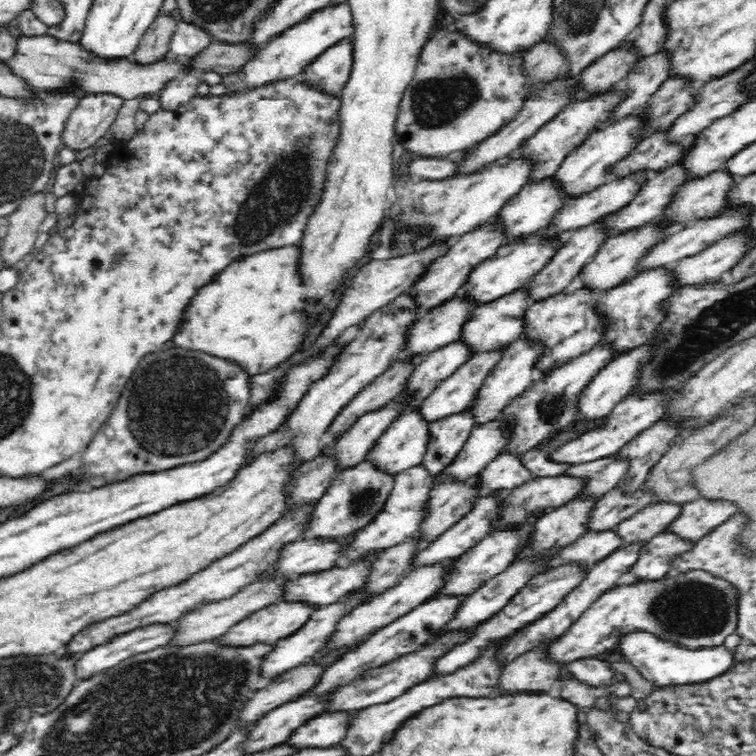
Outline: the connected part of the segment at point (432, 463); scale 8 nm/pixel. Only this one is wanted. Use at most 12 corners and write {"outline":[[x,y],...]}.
{"outline":[[468,410],[429,422],[418,465],[431,476],[477,425]]}

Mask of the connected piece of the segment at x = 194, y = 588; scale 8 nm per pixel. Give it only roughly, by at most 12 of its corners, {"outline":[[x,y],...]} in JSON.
{"outline":[[313,504],[128,612],[86,625],[65,644],[79,656],[115,636],[172,624],[234,596],[303,539]]}

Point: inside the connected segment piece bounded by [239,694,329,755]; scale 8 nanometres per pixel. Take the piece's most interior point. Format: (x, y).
(274, 727)

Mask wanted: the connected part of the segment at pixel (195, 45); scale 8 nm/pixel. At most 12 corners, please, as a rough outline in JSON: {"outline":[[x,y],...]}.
{"outline":[[180,21],[169,51],[194,57],[217,38],[202,25]]}

